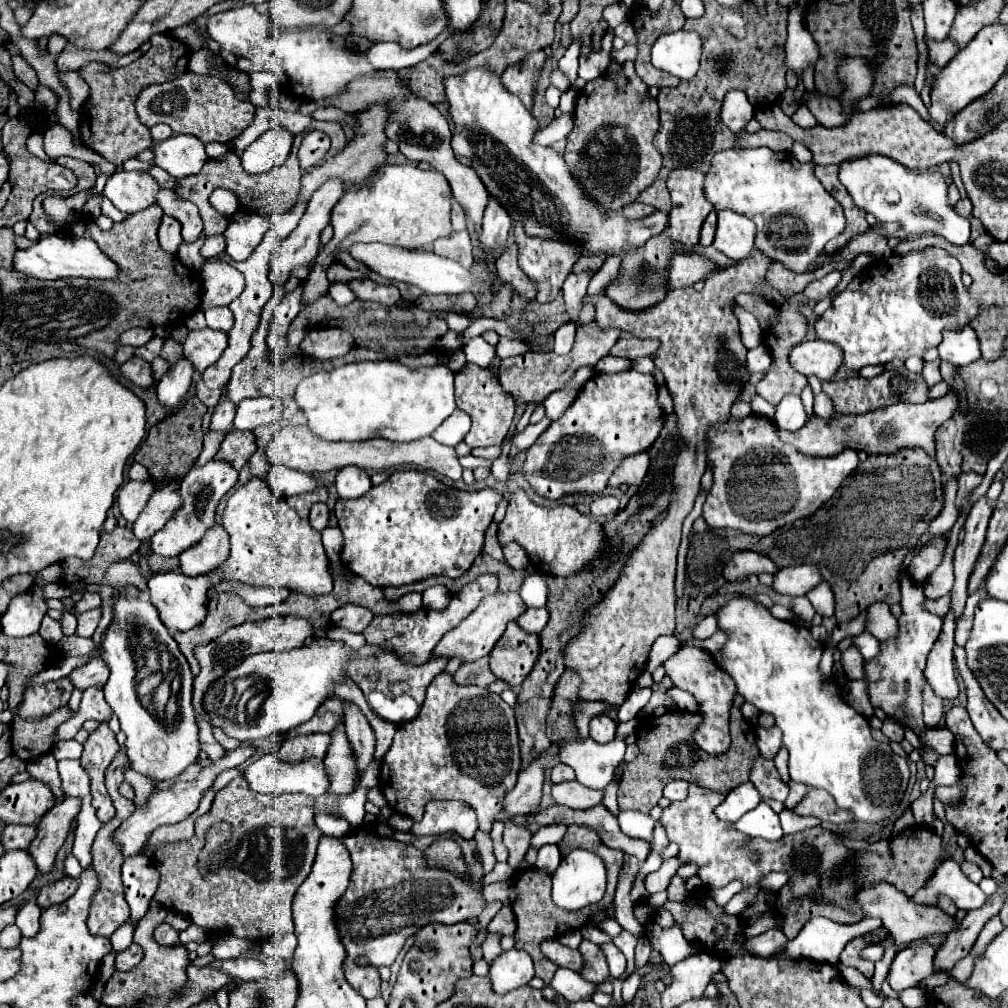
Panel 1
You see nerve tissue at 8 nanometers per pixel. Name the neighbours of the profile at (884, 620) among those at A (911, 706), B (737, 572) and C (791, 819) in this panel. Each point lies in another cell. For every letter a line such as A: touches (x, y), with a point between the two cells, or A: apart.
A: touches (895, 634)
B: apart
C: apart

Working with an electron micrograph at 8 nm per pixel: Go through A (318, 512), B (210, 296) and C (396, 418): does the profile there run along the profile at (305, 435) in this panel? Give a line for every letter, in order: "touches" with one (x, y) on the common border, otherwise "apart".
A: apart
B: apart
C: touches (342, 440)

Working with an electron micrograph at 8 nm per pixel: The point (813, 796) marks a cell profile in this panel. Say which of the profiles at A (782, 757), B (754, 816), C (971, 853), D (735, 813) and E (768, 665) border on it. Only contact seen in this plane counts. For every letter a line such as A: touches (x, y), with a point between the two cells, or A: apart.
A: apart
B: apart
C: apart
D: apart
E: touches (834, 801)

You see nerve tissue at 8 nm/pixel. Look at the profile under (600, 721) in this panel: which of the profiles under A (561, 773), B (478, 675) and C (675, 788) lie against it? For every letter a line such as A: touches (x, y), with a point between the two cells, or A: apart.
A: apart
B: apart
C: apart

